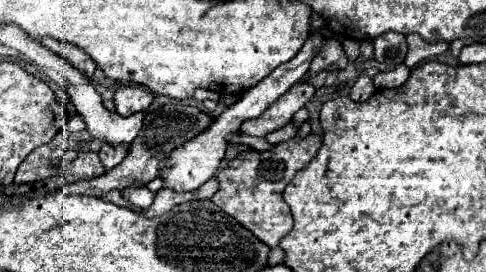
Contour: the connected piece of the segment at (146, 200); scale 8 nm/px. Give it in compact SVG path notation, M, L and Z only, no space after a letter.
M139 186L139 188L123 188L121 190L123 198L135 206L135 208L141 208L141 210L147 210L151 204L153 204L153 198L155 194L147 188L147 186Z

